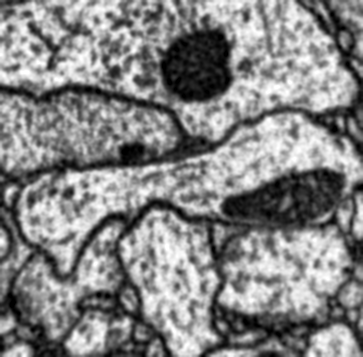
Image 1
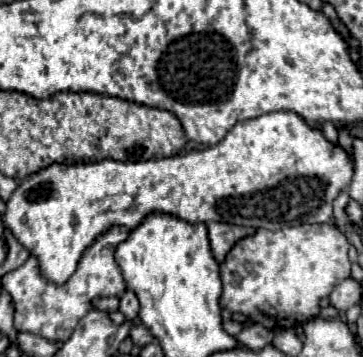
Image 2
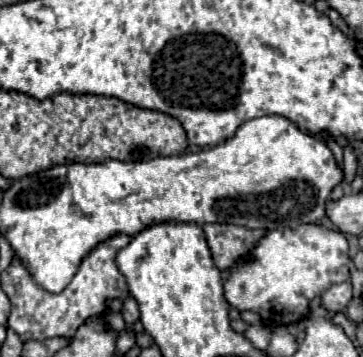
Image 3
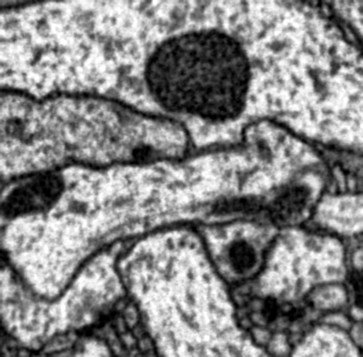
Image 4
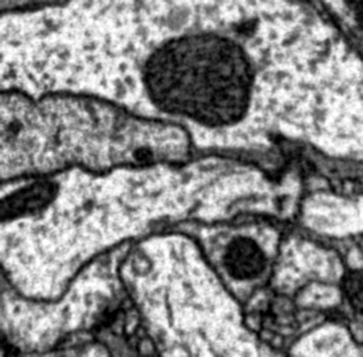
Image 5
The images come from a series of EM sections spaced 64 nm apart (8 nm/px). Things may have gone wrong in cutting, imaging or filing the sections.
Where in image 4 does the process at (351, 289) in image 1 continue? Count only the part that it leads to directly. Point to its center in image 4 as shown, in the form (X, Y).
(329, 298)

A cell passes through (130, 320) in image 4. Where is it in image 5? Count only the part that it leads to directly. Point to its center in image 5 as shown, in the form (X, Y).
(132, 323)

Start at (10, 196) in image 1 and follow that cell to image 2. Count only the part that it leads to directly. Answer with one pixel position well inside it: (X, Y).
(5, 186)

